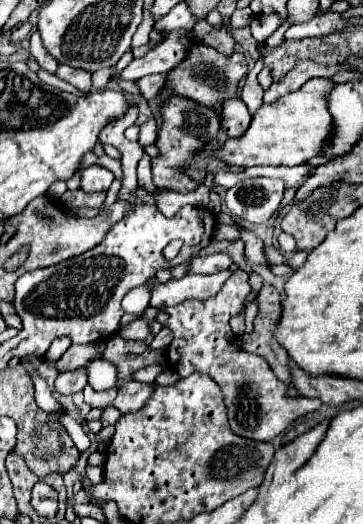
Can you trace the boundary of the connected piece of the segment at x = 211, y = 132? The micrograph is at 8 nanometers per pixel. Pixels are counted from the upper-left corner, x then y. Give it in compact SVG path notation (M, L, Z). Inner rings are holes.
M173 94L169 100L165 100L159 108L159 114L163 118L163 124L157 132L155 146L159 150L159 156L151 158L151 170L153 170L153 184L157 188L167 188L175 192L191 192L199 186L197 180L189 178L185 170L189 168L189 162L205 150L215 138L221 128L221 118L213 108L207 108L191 98Z

